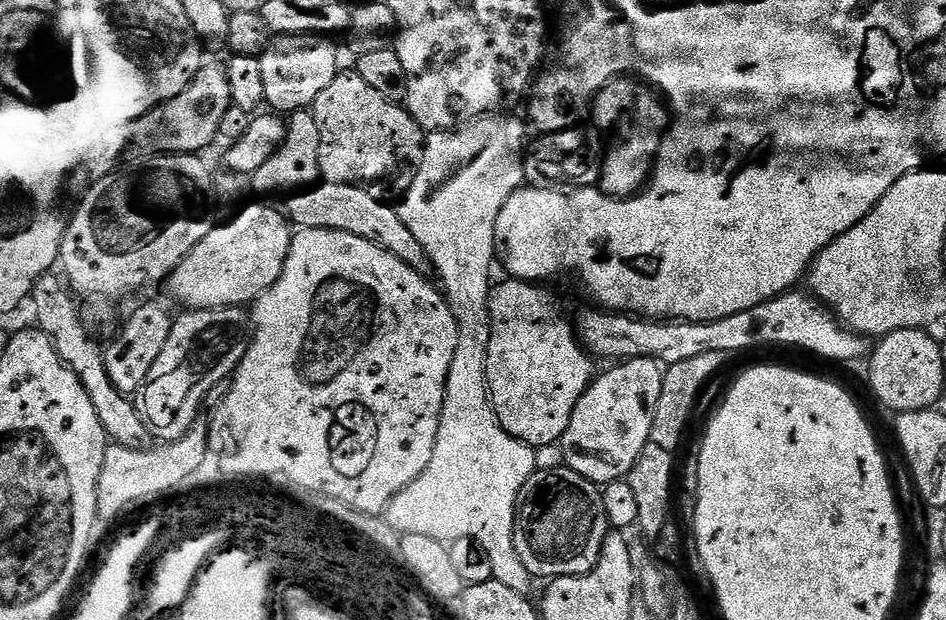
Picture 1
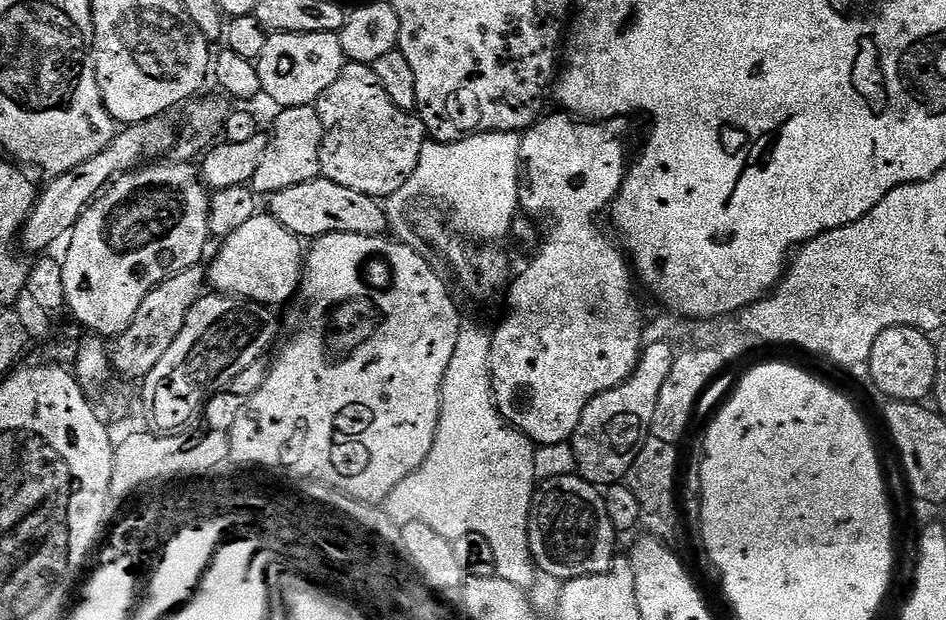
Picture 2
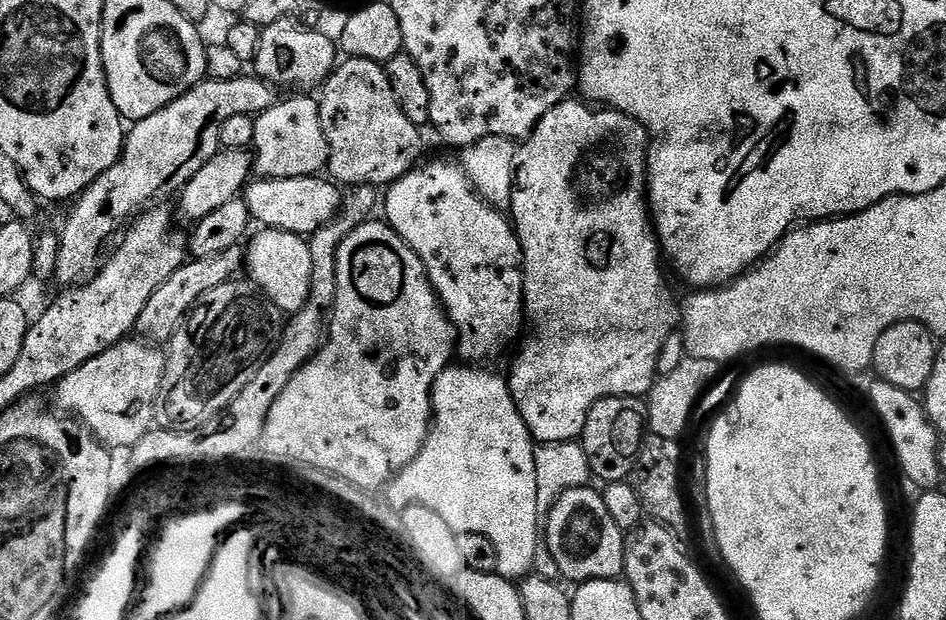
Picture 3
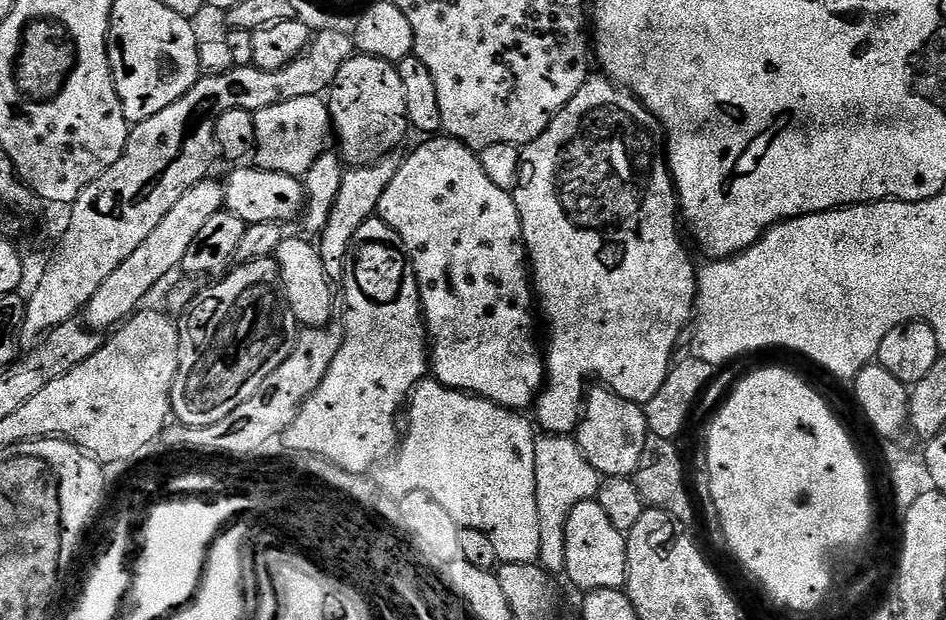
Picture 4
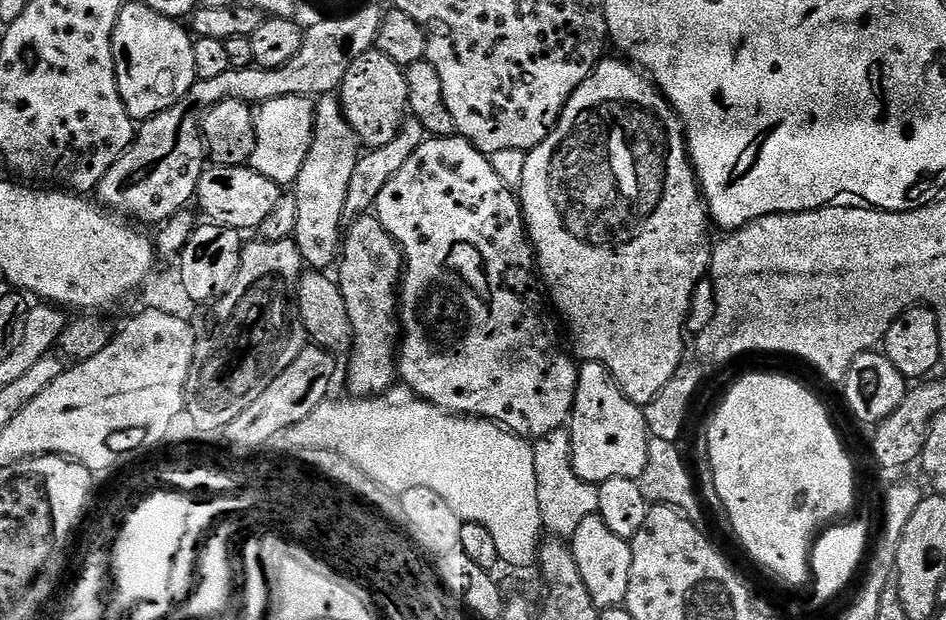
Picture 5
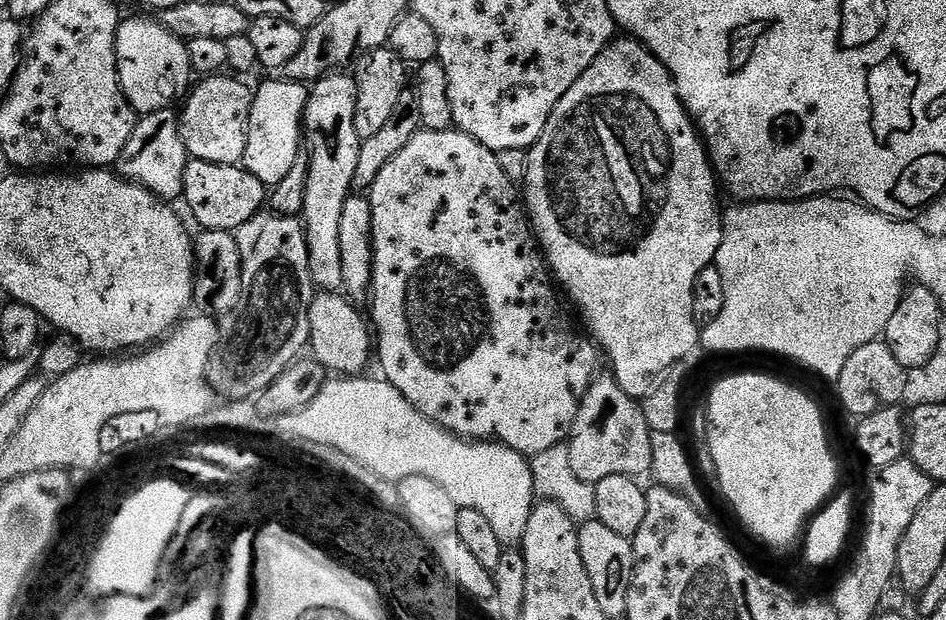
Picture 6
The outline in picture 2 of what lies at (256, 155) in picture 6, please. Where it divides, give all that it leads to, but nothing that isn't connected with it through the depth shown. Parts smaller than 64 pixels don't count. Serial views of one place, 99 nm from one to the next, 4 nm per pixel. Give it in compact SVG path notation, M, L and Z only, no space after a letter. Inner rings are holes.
M307 104L281 108L275 114L276 121L273 122L272 132L268 136L266 154L262 154L262 162L258 162L258 170L254 170L250 185L253 192L264 198L272 197L278 190L290 190L290 186L302 186L302 182L310 182L320 176L324 127L315 107Z

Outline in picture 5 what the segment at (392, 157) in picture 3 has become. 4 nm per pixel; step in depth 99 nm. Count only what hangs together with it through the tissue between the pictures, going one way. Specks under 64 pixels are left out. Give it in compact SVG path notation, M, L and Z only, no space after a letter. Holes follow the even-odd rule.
M364 52L346 70L346 78L338 89L338 99L344 106L344 117L355 130L361 145L369 149L386 146L400 132L400 125L408 112L408 91L404 69L390 62L386 54Z

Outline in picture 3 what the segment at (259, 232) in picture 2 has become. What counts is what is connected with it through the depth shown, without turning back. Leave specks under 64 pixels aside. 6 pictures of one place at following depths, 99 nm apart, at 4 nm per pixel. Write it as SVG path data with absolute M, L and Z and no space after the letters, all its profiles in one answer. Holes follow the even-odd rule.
M264 228L246 244L246 272L252 283L279 306L285 314L293 314L307 305L311 292L311 254L309 241L293 232Z

